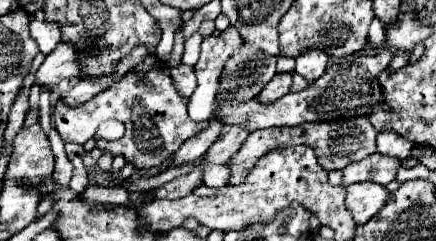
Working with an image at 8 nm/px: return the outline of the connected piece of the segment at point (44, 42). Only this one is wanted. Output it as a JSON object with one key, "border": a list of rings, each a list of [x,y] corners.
{"border":[[[30,20],[30,36],[38,42],[42,54],[50,54],[60,42],[60,28],[56,22]]]}

